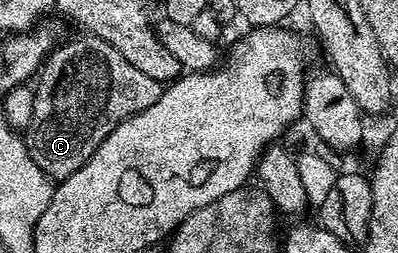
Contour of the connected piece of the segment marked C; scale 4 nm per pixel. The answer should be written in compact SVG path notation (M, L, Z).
M82 36L68 45L60 44L52 52L38 74L39 85L34 86L33 119L26 127L25 140L33 163L37 163L37 167L41 167L41 171L52 179L73 175L73 171L77 171L90 159L93 151L101 147L105 138L122 121L145 111L145 107L153 107L153 103L161 99L165 88L164 82L149 79L149 75L137 71L137 67L133 67L133 63L129 63L121 51L109 47L109 43L100 37Z

